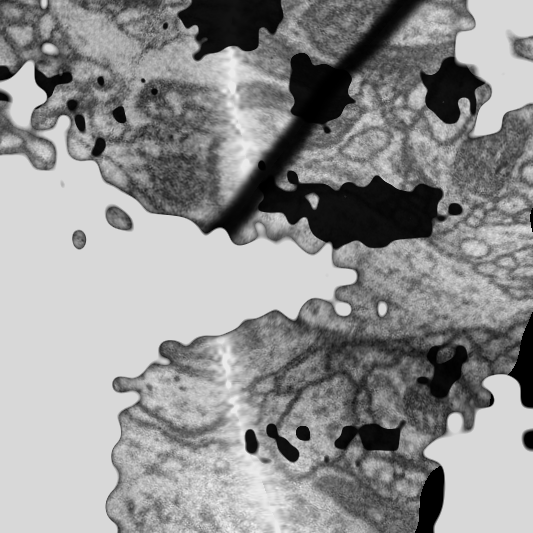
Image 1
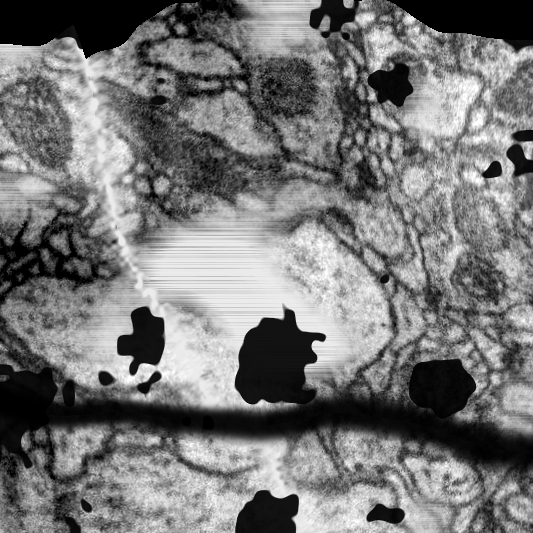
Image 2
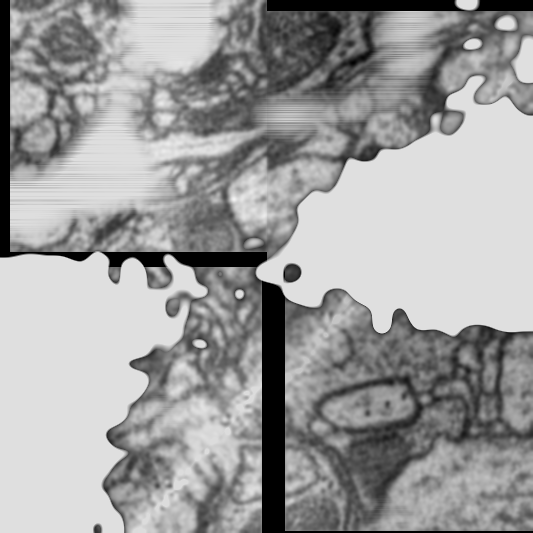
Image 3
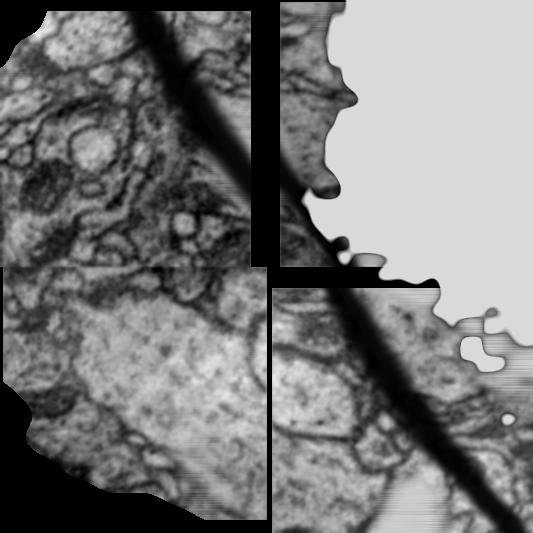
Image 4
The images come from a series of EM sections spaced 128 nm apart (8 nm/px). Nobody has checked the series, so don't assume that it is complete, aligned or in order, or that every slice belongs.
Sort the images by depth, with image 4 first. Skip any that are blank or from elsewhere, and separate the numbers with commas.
4, 2, 1, 3

